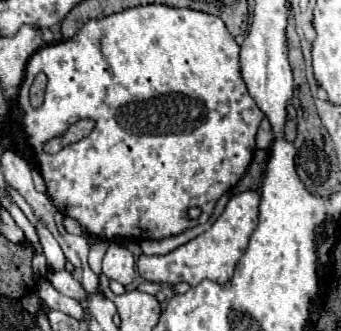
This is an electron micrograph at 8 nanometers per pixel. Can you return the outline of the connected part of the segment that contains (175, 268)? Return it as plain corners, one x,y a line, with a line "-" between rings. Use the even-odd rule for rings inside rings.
246,190
240,194
234,194
224,212
216,218
216,222
210,226
210,230
202,232
188,244
164,254
164,256
146,256
142,254
136,260
138,274
146,278
148,282
166,282
166,284
180,284
186,282
190,286
198,286
202,280
214,280
224,284
226,280
232,278
234,266
244,254
248,240
258,226
258,204
260,204
260,194
254,190

